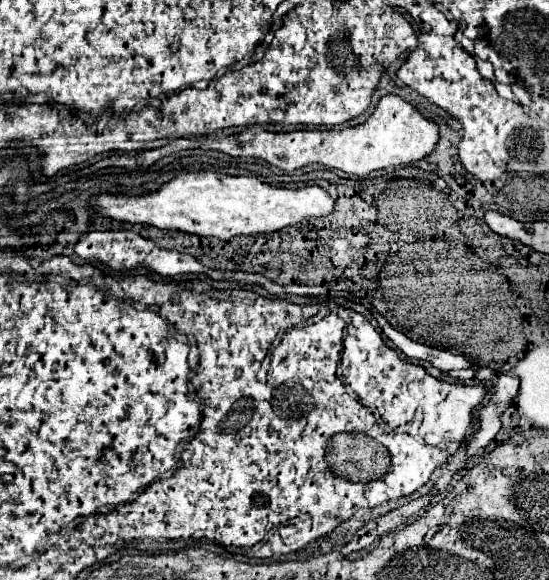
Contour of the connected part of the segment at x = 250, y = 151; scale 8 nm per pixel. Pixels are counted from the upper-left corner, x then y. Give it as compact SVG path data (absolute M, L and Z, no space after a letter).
M386 95L380 99L376 111L368 117L366 123L342 129L342 131L292 131L292 133L270 133L264 129L246 129L240 135L224 135L216 139L206 139L208 149L222 151L232 157L256 157L264 159L278 169L294 171L308 163L328 165L338 171L354 173L366 177L372 171L412 165L414 161L430 155L440 139L438 123L426 119L416 107L404 101L398 95Z

